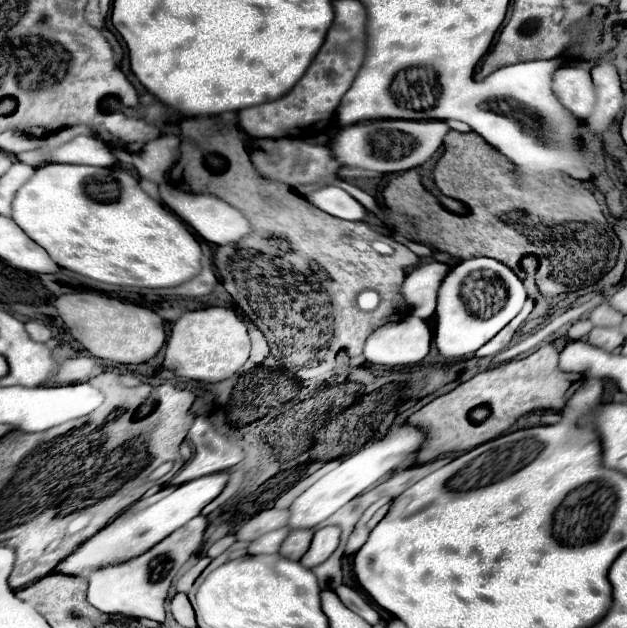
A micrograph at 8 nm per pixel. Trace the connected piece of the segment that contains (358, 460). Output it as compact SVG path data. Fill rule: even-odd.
M400 425L396 427L390 435L386 435L384 439L376 441L374 445L360 449L358 453L354 453L352 457L344 459L334 471L326 473L322 479L318 479L312 487L308 487L300 497L294 499L294 503L290 505L290 527L292 529L310 529L316 527L318 523L322 523L324 519L328 519L334 511L338 511L342 505L346 505L350 499L354 499L356 495L364 493L366 489L374 487L376 483L380 483L384 477L390 475L390 471L406 457L414 455L414 451L420 447L420 443L424 441L424 433L412 425Z

